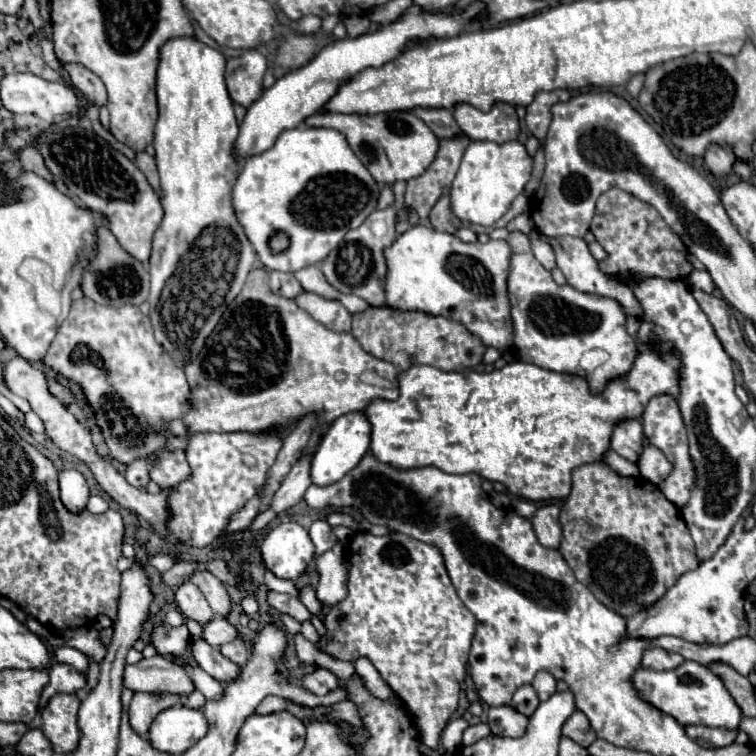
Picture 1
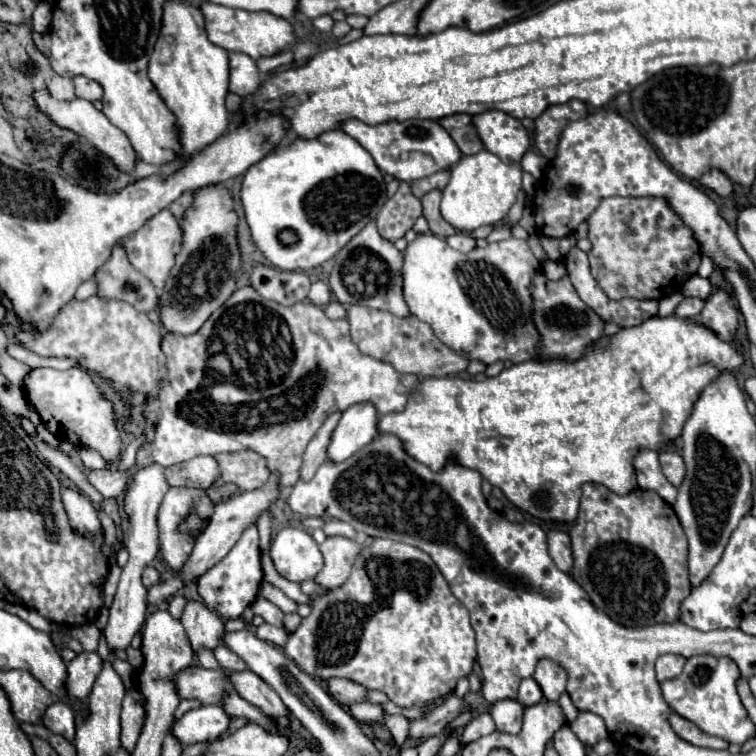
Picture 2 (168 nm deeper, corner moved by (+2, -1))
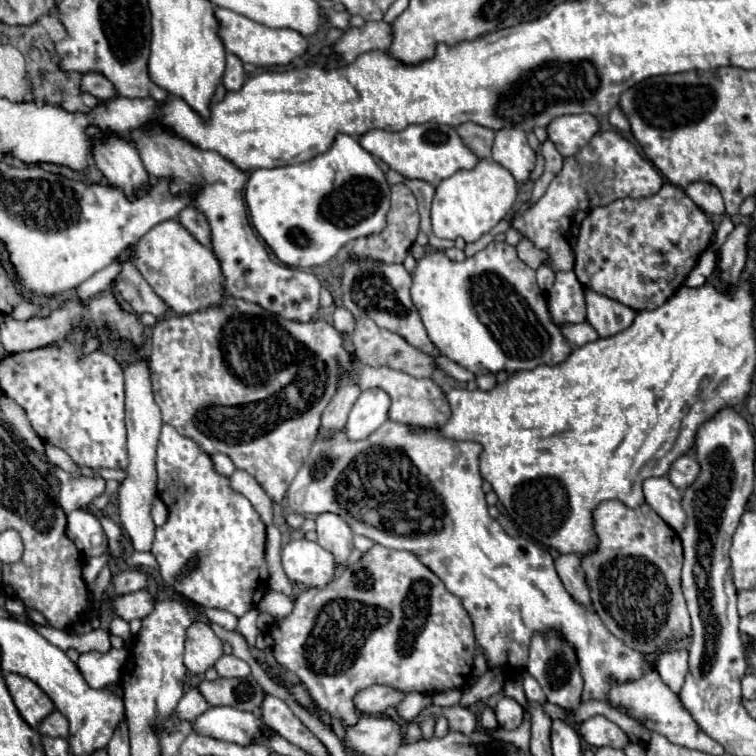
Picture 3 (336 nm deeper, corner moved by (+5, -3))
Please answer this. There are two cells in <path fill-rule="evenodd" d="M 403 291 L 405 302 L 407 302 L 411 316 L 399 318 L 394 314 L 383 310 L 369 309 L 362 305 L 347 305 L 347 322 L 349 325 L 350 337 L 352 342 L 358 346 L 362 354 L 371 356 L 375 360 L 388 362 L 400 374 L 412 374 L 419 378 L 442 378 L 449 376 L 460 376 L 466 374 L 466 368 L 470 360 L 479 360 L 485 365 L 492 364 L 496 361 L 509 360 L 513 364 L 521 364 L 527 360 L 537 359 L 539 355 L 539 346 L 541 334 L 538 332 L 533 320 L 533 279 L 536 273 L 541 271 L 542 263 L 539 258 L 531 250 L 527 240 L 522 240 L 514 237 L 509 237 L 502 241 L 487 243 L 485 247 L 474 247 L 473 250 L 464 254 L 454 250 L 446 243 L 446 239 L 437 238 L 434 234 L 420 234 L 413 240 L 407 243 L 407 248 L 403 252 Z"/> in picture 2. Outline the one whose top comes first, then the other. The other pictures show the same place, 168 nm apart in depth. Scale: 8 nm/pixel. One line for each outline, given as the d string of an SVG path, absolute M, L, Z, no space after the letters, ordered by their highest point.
M429 232L407 243L403 259L403 291L410 313L427 322L434 335L448 349L485 365L505 360L521 364L538 358L541 334L533 320L532 291L533 279L541 271L542 263L532 252L527 240L511 236L487 243L485 247L474 247L464 254L454 250L446 243L446 239L437 238Z
M347 305L347 322L352 342L362 354L375 360L388 362L400 374L412 374L419 378L442 378L466 374L470 357L462 356L448 349L427 322L416 316L399 318L383 310L369 309L362 305Z

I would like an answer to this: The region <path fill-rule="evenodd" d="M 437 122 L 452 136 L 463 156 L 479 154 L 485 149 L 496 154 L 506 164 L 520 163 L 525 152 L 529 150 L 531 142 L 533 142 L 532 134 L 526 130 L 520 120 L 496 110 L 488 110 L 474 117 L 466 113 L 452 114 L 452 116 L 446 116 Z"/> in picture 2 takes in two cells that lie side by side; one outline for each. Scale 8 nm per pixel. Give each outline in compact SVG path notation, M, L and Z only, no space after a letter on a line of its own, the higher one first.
M488 110L473 117L485 150L496 154L502 162L520 163L529 150L533 136L517 118L505 112Z
M452 114L437 122L452 136L463 156L479 154L485 149L471 114Z

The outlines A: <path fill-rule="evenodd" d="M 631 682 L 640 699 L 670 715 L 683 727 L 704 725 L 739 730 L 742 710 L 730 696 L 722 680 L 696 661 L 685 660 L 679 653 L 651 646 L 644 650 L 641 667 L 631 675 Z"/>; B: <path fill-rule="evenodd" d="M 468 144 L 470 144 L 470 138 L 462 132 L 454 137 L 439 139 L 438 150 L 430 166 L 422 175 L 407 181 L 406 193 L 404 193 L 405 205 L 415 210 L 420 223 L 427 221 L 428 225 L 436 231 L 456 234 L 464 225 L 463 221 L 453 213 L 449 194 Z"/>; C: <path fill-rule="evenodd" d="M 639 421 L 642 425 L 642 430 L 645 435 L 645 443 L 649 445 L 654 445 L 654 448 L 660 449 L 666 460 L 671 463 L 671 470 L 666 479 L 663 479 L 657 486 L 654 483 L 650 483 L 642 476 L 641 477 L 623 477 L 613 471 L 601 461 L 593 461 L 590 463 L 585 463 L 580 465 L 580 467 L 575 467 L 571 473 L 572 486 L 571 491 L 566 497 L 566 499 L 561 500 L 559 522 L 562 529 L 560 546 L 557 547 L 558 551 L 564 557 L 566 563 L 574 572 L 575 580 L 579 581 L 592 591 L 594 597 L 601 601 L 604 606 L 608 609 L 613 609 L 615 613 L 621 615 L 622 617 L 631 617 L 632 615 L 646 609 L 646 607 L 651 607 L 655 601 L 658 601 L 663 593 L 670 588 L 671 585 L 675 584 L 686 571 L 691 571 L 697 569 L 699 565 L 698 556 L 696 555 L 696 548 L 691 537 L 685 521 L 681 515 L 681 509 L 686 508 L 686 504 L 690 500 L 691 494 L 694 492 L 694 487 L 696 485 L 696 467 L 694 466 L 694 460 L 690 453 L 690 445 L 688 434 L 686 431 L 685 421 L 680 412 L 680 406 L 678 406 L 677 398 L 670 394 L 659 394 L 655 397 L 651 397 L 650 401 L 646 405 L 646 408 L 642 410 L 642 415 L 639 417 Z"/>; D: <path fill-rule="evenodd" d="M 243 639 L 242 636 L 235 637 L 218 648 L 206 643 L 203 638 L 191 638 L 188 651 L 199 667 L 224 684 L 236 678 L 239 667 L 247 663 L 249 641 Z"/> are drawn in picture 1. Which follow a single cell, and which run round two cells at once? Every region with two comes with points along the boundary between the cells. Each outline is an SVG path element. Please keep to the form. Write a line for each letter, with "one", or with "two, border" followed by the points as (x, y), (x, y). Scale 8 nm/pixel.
A: two, border (684, 659), (680, 664), (671, 669), (655, 670), (644, 666), (641, 667)
B: two, border (448, 196), (444, 194), (431, 207), (427, 221)
C: two, border (658, 486), (661, 493), (680, 510)
D: two, border (219, 648), (227, 658), (239, 666)

